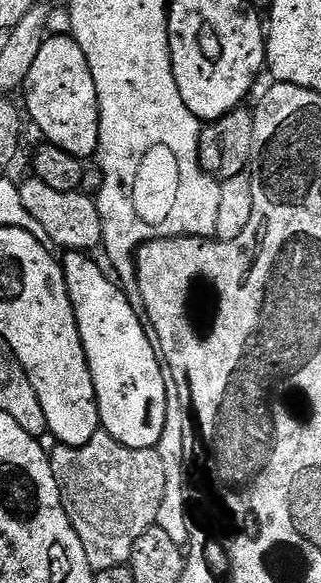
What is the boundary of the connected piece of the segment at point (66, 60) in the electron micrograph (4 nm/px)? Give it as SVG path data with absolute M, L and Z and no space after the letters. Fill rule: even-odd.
M50 35L45 39L43 50L39 50L31 66L24 92L24 107L27 109L28 119L29 116L33 119L34 126L45 135L44 139L48 143L78 158L96 157L101 111L97 101L95 78L91 78L87 58L83 50L79 50L72 35Z

